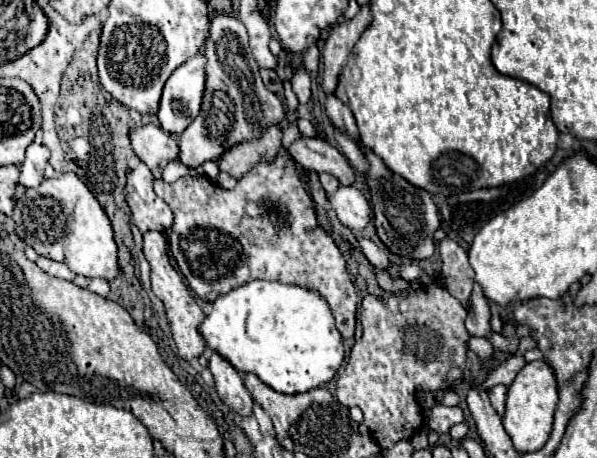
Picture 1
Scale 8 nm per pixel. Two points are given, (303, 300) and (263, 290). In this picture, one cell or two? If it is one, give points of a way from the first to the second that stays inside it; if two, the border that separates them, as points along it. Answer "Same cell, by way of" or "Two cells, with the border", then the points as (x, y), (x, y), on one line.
Same cell, by way of (283, 300)

